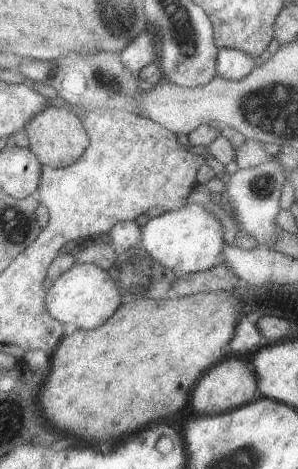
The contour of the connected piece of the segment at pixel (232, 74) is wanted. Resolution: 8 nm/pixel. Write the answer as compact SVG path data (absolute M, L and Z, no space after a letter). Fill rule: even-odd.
M221 47L216 62L217 75L241 80L257 66L258 62L258 58L242 50Z

